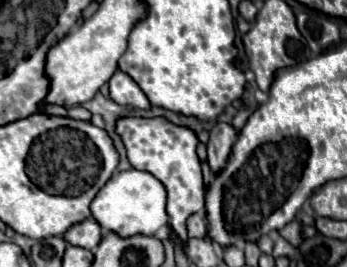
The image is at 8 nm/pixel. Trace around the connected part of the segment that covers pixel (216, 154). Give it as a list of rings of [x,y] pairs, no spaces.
[[[216,122],[210,130],[208,140],[208,164],[212,166],[212,172],[220,172],[226,166],[226,160],[230,156],[230,148],[236,140],[236,128],[226,122]]]

